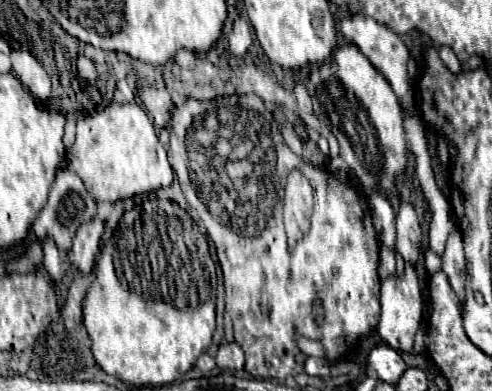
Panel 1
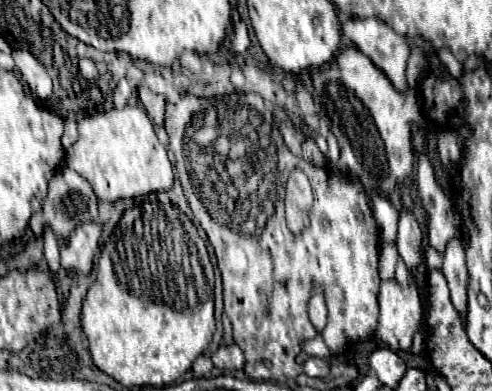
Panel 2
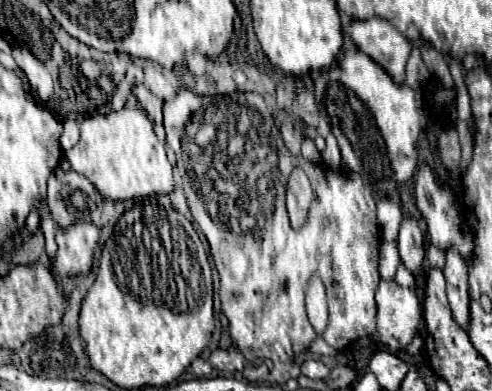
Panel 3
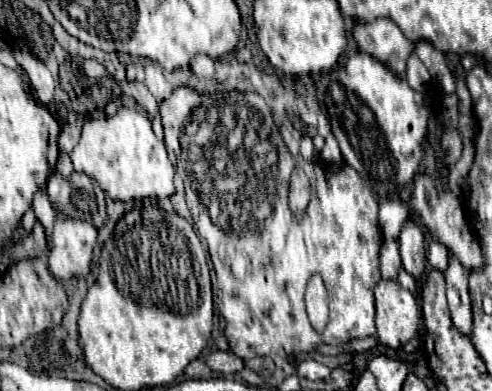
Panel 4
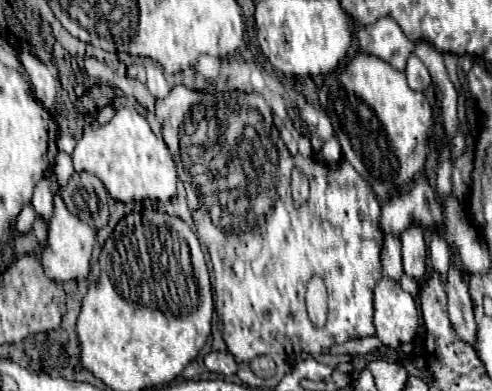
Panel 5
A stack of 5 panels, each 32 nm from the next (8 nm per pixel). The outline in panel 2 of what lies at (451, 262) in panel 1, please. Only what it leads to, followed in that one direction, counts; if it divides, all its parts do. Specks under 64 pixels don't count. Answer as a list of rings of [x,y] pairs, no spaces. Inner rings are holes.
[[[452,238],[446,246],[444,252],[444,264],[442,272],[448,280],[452,302],[464,320],[464,304],[466,304],[466,286],[468,286],[468,270],[466,270],[466,260],[464,260],[464,248],[458,238]]]

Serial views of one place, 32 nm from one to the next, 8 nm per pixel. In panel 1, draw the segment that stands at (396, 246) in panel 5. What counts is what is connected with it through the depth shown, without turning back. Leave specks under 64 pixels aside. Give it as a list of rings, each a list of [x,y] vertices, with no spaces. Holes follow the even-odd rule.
[[[382,248],[382,250],[380,250],[380,268],[378,268],[380,278],[384,280],[384,278],[392,276],[392,274],[394,274],[394,270],[396,270],[394,250],[390,250],[390,248]]]

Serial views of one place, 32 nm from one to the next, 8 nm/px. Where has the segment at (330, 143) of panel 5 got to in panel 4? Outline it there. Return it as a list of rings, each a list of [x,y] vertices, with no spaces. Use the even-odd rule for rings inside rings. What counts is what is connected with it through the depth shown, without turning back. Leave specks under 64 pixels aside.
[[[334,136],[326,138],[326,146],[320,152],[320,160],[330,168],[340,168],[342,166],[342,154],[340,154],[340,148],[338,148],[338,142],[336,142]]]

